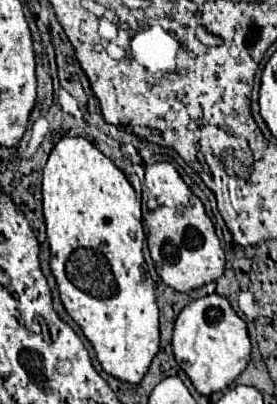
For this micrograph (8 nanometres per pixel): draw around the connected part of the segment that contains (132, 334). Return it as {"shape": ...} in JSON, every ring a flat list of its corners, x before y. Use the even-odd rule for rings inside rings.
{"shape":[[62,137,49,154,43,169,42,205,46,235,52,253,52,273,58,283,60,301,66,313,78,323,92,343,96,357,112,377,138,385,160,349,159,307,152,281,146,281,143,246,141,197,128,183,124,173,82,137]]}

